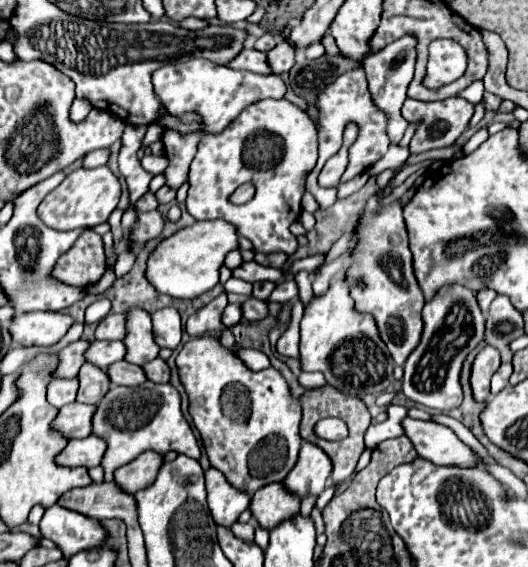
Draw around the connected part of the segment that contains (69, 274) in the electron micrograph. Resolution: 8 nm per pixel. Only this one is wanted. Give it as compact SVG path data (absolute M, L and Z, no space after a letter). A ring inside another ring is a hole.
M86 229L72 245L72 249L58 259L56 267L52 269L52 277L60 283L84 289L96 283L104 271L106 263L102 237L92 229Z

